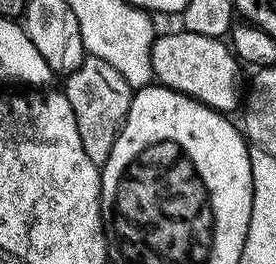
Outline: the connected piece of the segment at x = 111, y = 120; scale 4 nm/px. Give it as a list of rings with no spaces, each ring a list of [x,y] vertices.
[[[87,56],[71,74],[65,75],[66,90],[64,97],[72,104],[72,112],[76,116],[76,128],[80,128],[80,144],[84,144],[84,153],[92,164],[102,167],[112,152],[112,144],[118,131],[122,129],[122,120],[126,117],[132,91],[130,85],[108,64],[108,60],[100,60]]]

